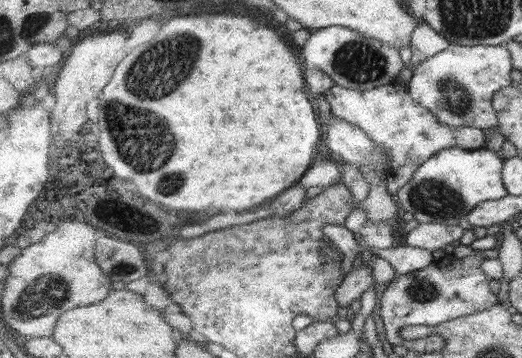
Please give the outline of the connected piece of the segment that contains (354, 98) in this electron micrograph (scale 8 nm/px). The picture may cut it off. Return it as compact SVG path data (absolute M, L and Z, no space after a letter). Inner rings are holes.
M397 83L387 84L379 88L373 88L367 91L351 90L339 85L335 85L325 93L326 100L330 103L331 113L343 120L350 122L362 128L375 141L379 148L383 147L384 151L390 156L391 164L389 169L384 164L372 164L372 169L383 171L390 174L392 170L398 169L400 166L417 163L421 166L427 162L434 154L441 152L443 149L461 145L464 149L483 149L486 145L486 132L479 128L462 127L459 129L451 129L447 125L443 125L438 118L423 105L419 104L412 96L407 88L403 88Z

